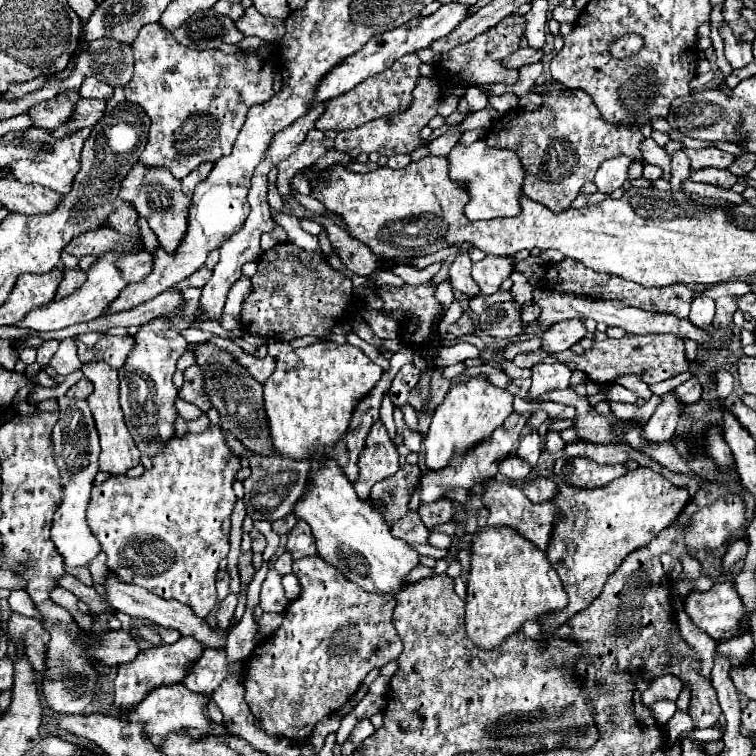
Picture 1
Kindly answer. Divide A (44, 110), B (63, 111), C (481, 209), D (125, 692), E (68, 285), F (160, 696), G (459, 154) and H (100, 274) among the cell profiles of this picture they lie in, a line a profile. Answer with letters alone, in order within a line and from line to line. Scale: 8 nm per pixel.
A B
C G
D
E
F
H

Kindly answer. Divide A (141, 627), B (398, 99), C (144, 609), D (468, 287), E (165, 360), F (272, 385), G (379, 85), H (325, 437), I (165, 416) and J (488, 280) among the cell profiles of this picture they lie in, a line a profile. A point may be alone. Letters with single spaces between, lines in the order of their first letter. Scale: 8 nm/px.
A
B G
C
D
E I
F H
J

